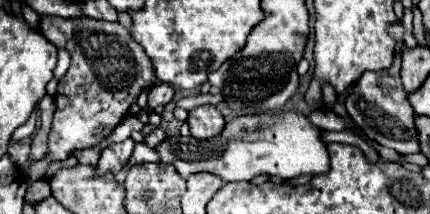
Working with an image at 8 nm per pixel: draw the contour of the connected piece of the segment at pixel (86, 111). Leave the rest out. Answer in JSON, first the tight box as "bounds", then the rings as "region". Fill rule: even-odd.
{"bounds":[27,16,157,180],"region":[[[43,16],[39,22],[39,30],[43,36],[55,44],[63,46],[71,54],[71,66],[67,74],[59,80],[59,88],[55,94],[55,116],[49,130],[49,156],[37,164],[31,164],[27,170],[27,178],[39,180],[47,168],[49,158],[51,160],[63,160],[71,154],[73,148],[91,148],[97,142],[101,142],[105,136],[113,132],[113,128],[123,120],[129,106],[137,100],[137,96],[143,90],[149,90],[153,84],[157,84],[157,76],[153,72],[153,64],[149,56],[143,52],[143,48],[131,38],[129,30],[123,28],[119,22],[105,22],[105,20],[89,20],[87,16],[81,16],[81,20],[61,20],[57,16]]]}

